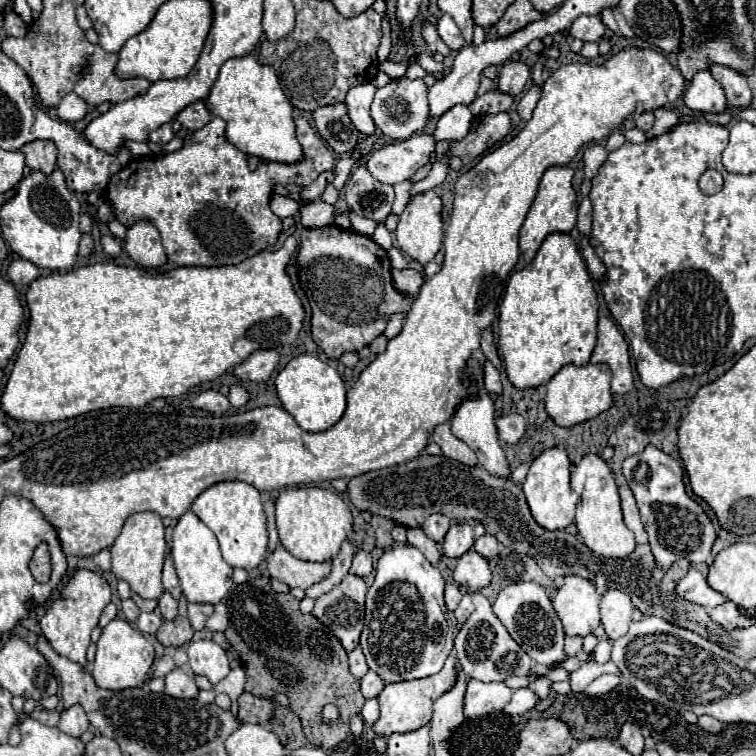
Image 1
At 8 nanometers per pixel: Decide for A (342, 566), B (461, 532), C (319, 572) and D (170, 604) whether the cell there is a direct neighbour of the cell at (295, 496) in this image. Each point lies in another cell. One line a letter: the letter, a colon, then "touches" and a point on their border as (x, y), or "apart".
A: touches (339, 548)
B: apart
C: touches (302, 559)
D: apart

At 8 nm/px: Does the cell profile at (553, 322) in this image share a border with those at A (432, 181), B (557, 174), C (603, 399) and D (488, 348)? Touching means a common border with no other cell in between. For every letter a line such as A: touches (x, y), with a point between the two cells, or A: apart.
A: apart
B: touches (543, 241)
C: touches (566, 365)
D: touches (497, 347)

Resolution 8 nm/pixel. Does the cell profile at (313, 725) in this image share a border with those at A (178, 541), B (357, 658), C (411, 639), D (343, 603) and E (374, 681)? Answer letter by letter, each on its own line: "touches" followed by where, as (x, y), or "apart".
A: touches (228, 593)
B: touches (349, 668)
C: apart
D: touches (330, 631)
E: touches (360, 691)

